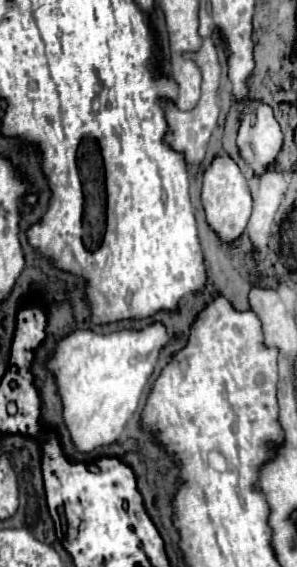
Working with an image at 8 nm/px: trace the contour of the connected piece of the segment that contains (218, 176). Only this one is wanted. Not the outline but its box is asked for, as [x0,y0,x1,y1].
[202,156,252,244]

